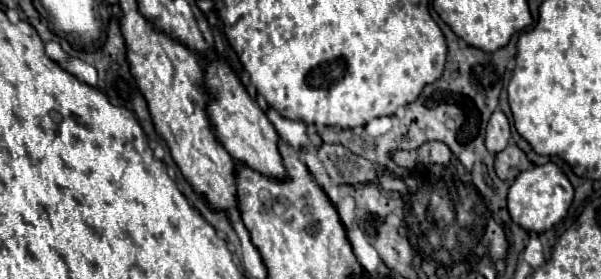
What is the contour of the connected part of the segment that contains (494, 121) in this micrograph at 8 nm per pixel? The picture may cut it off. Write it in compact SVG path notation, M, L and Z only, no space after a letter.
M497 108L497 112L493 112L489 124L487 124L487 138L485 138L485 146L489 152L497 154L501 152L507 142L511 138L511 124L507 120L507 116Z

